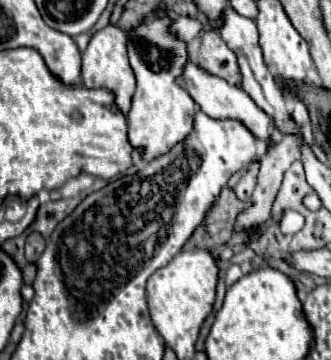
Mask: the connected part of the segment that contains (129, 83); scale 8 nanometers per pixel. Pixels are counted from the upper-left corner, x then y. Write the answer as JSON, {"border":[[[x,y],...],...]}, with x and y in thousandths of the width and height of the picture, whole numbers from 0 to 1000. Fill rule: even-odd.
{"border":[[[323,69],[317,81],[293,86],[257,147],[251,147],[251,236],[263,247],[329,247],[347,258],[347,292],[360,297],[360,308],[372,308],[372,319],[384,319],[390,297],[396,297],[396,275],[408,258],[408,208],[402,192],[390,181],[384,164],[384,97],[347,75],[347,69]]]}

